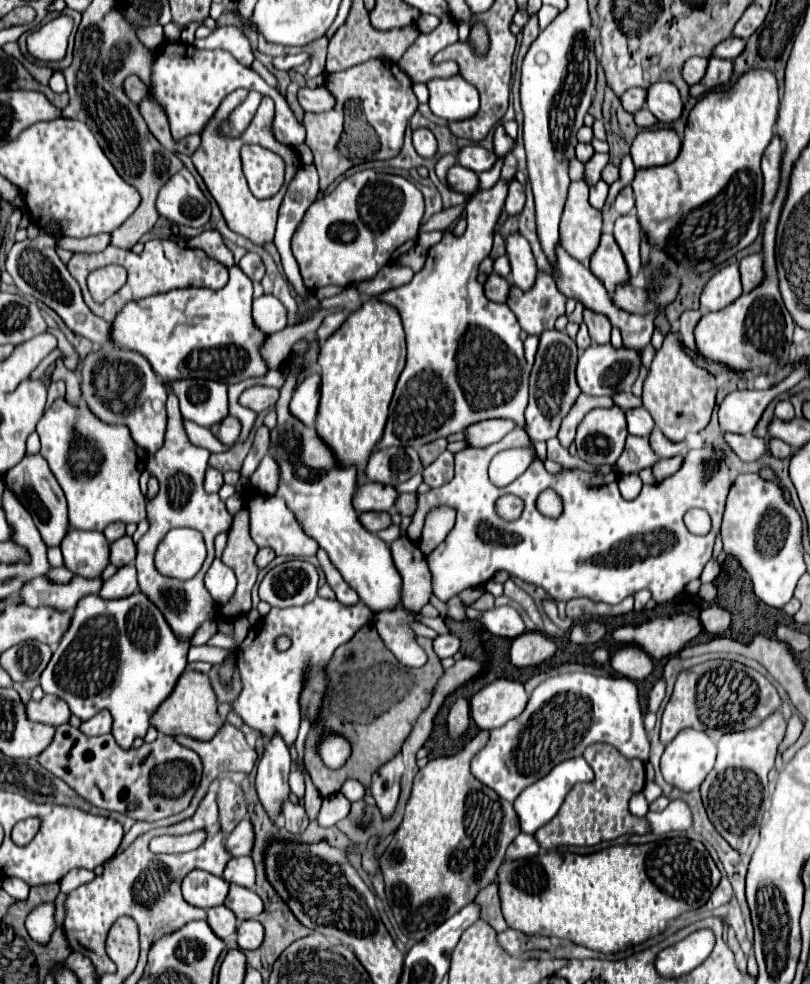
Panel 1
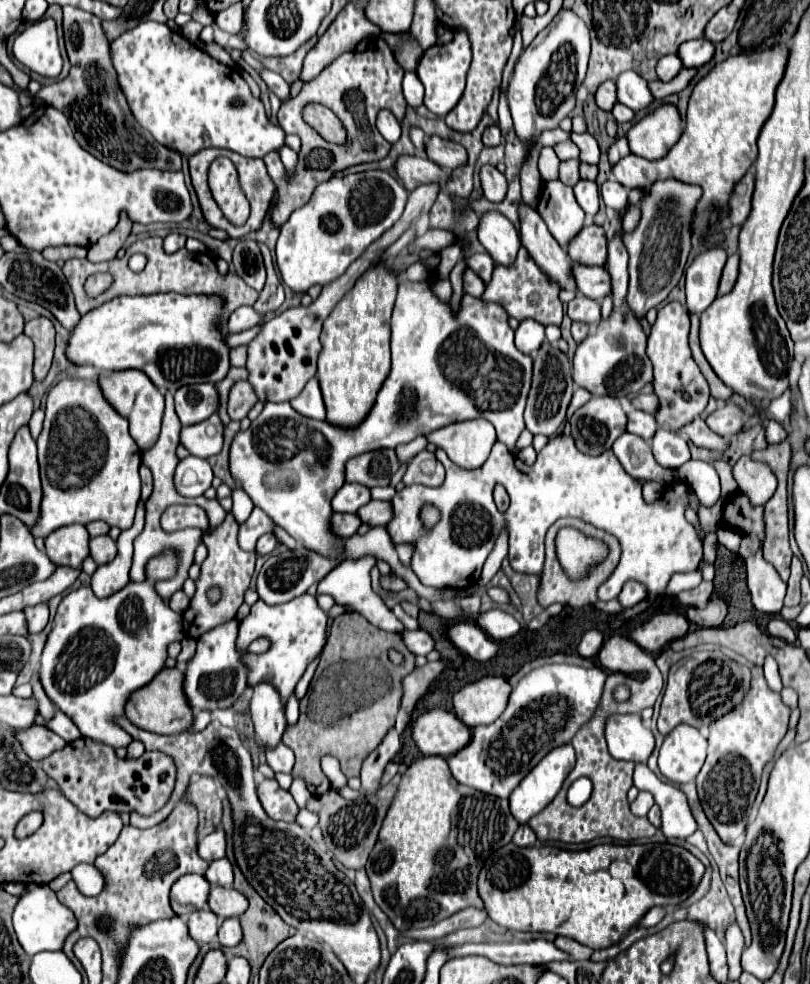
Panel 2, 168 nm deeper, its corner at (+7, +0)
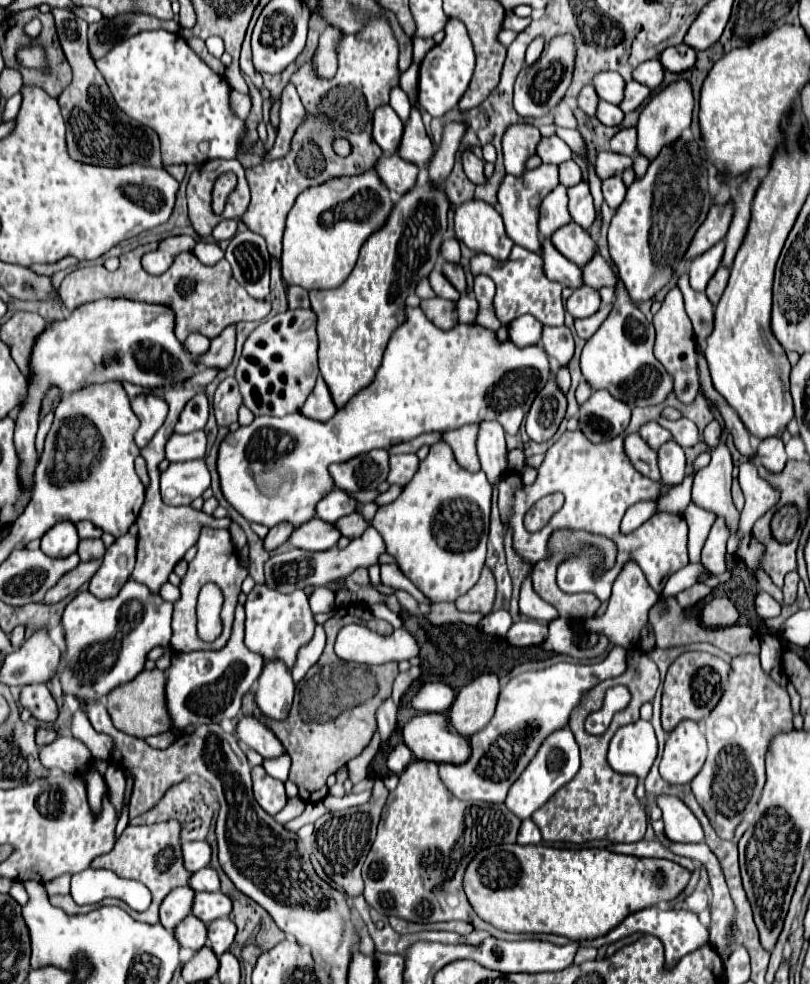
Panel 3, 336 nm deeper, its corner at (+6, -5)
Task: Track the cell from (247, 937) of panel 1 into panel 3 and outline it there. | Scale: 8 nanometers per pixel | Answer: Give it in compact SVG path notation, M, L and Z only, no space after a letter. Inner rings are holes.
M218 919L208 925L208 941L218 957L230 949L234 935L236 935L236 925L230 919Z

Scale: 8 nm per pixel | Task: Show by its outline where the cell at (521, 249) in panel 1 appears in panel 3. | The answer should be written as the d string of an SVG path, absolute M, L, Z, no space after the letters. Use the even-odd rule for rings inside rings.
M468 201L454 211L456 239L466 243L472 251L486 253L498 261L506 261L514 241L504 229L500 213L484 201Z

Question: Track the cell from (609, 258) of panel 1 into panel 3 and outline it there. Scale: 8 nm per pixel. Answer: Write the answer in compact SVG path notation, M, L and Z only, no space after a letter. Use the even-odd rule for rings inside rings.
M568 223L560 227L552 235L552 243L566 259L576 263L578 267L584 267L598 251L598 245L590 237L590 233L580 229L576 223Z

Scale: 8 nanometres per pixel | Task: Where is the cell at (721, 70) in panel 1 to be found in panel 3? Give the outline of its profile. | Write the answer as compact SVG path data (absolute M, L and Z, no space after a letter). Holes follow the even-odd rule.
M634 79L632 81L626 81L626 95L624 95L624 101L620 103L620 109L624 113L630 113L636 107L640 107L650 95L652 95L652 89L646 89L644 85L640 85Z

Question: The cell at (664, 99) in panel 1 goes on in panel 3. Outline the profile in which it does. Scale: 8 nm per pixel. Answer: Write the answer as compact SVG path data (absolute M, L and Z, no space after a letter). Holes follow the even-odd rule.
M604 71L598 73L594 77L594 87L600 99L612 103L612 105L620 105L624 99L624 89L626 89L626 81L620 77L620 73L612 73L612 71Z

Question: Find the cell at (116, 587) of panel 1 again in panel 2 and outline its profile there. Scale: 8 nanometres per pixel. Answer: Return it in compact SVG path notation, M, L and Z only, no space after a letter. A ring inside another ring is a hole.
M138 503L133 525L123 530L117 538L117 556L115 560L98 566L91 576L91 590L95 596L111 596L119 592L130 581L129 571L133 557L133 540L141 534L145 524L143 504Z

